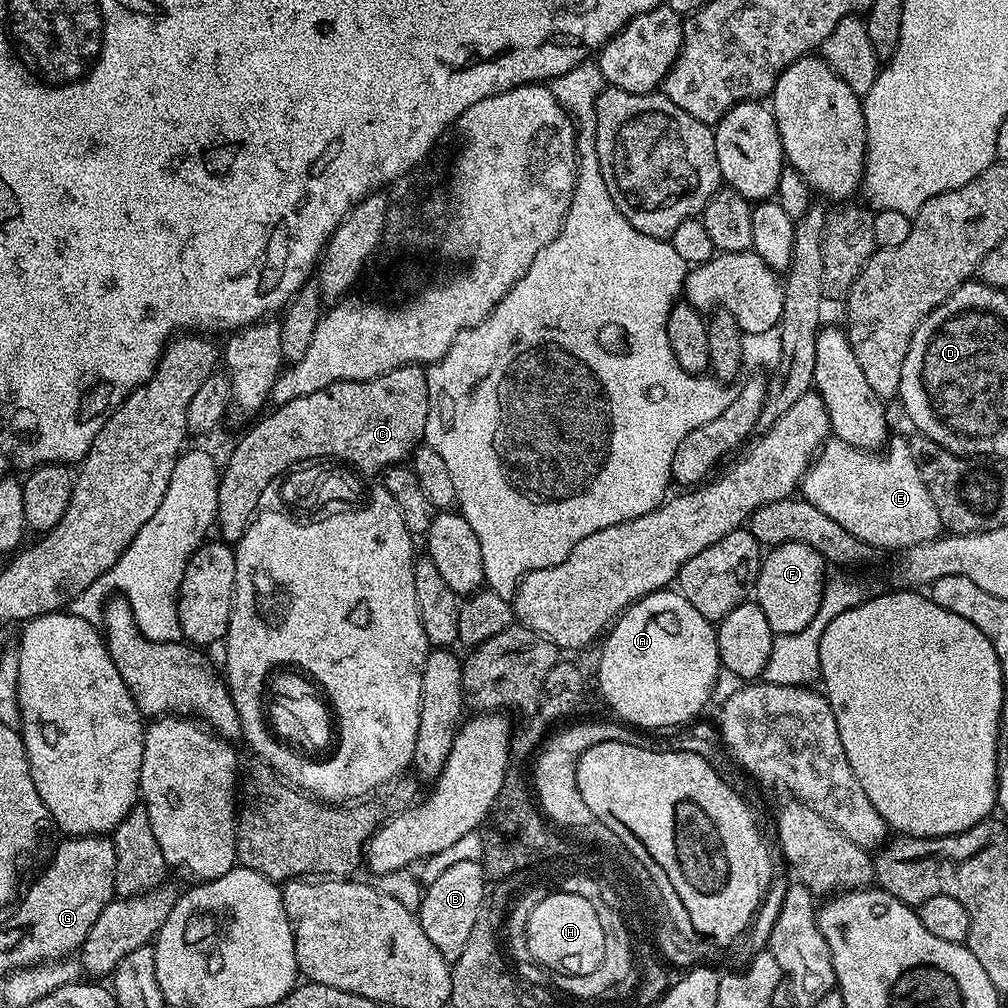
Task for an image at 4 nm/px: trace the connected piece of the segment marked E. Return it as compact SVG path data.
M893 435L883 450L855 448L829 439L808 467L802 496L850 534L876 550L912 548L941 535L940 511L914 462L905 437Z

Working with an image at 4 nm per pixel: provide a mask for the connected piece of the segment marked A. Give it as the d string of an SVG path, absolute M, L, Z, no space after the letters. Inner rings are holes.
M678 590L651 592L649 596L643 596L641 600L634 601L629 608L624 609L616 617L614 623L607 629L602 640L603 644L604 649L600 652L600 692L604 695L605 702L617 712L618 715L616 716L621 721L627 722L640 730L672 730L677 726L684 726L695 721L701 715L699 712L703 710L704 703L712 696L712 687L716 684L716 675L721 675L722 672L718 642L716 641L716 628L713 621L702 618L702 614L698 614L698 610L694 610L694 606L690 606L690 602L686 602L686 598Z

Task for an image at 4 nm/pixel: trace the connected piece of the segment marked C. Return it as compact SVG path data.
M407 364L373 380L335 380L322 390L314 390L314 394L294 398L271 410L269 416L261 415L261 420L233 446L228 465L223 465L220 473L215 527L219 539L225 544L235 545L242 534L246 534L261 507L260 495L271 486L272 480L279 481L289 470L305 462L343 462L353 469L361 468L364 472L376 474L394 464L405 463L424 440L428 417L428 373L421 365Z

